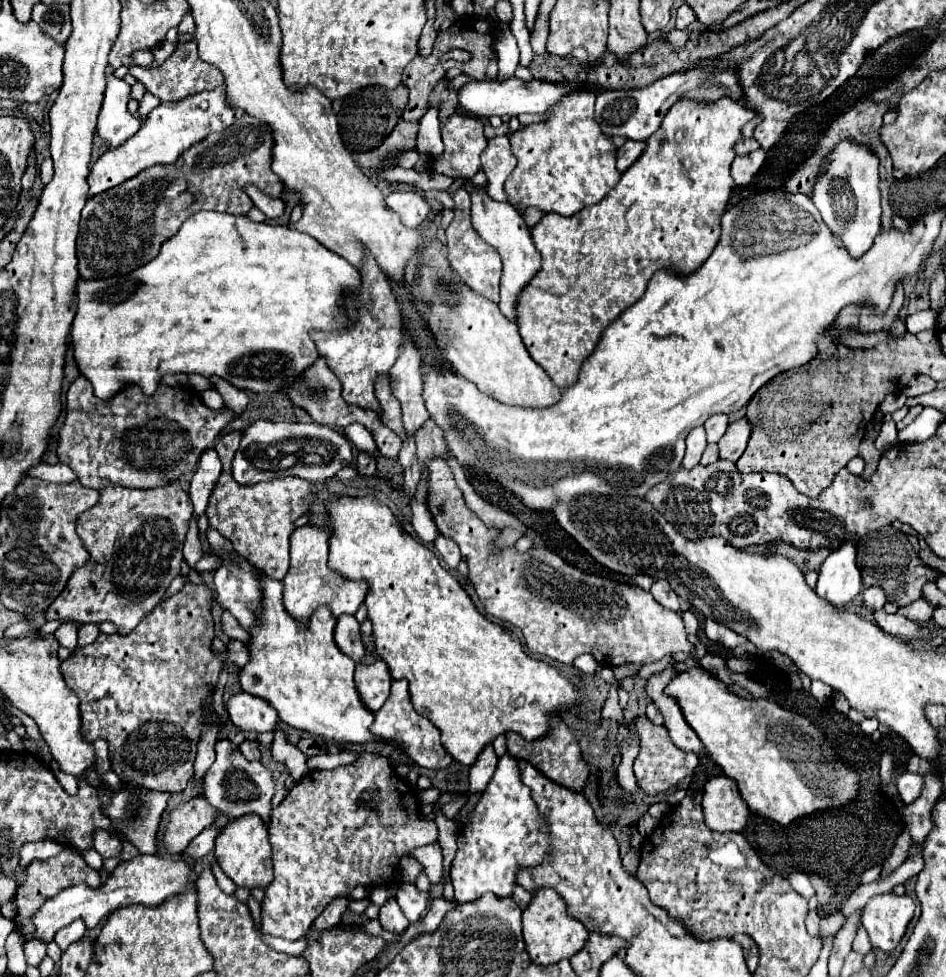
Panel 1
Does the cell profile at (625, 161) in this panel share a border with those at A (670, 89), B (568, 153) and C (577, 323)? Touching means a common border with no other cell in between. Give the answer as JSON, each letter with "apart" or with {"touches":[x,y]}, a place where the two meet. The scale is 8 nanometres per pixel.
{"A":{"touches":[637,140]},"B":{"touches":[615,163]},"C":{"touches":[638,158]}}

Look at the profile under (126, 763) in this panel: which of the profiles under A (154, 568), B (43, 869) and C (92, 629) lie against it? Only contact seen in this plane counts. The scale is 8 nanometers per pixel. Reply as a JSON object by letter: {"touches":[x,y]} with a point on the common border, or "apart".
{"A":{"touches":[139,622]},"B":"apart","C":{"touches":[91,642]}}

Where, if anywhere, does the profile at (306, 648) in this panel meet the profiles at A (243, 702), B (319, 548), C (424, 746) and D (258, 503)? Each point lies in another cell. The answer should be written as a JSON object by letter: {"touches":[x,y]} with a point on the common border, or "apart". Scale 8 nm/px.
{"A":{"touches":[263,699]},"B":{"touches":[310,613]},"C":{"touches":[370,727]},"D":{"touches":[270,577]}}

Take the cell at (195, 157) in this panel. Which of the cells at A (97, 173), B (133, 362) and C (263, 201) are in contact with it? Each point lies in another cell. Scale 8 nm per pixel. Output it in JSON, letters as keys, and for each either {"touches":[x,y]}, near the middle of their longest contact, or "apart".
{"A":{"touches":[166,163]},"B":{"touches":[164,242]},"C":{"touches":[259,189]}}

